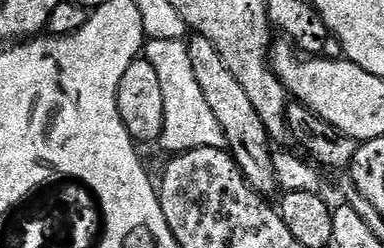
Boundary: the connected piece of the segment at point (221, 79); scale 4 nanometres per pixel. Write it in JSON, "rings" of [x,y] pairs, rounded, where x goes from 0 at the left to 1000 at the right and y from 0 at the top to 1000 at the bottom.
{"rings":[[[503,137],[487,181],[497,274],[508,274],[508,323],[518,323],[518,355],[529,355],[529,403],[539,403],[539,423],[547,427],[549,452],[560,452],[560,476],[583,524],[589,593],[599,621],[669,782],[693,798],[706,798],[714,778],[716,790],[727,754],[706,560],[674,460],[664,452],[664,431],[654,423],[643,371],[622,343],[622,323],[612,323],[612,290],[602,290],[591,242],[570,226],[570,194],[560,194],[549,161],[539,161],[523,137]]]}

